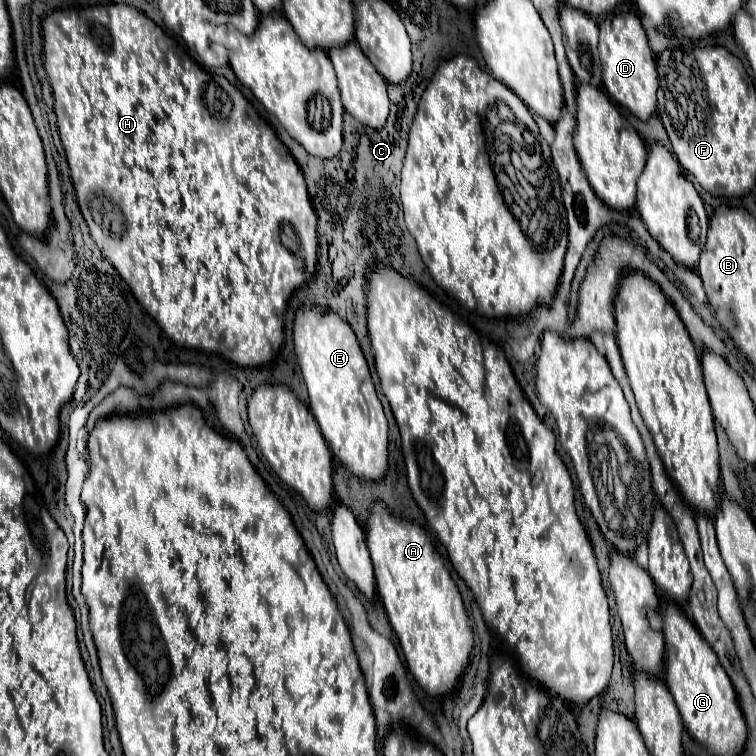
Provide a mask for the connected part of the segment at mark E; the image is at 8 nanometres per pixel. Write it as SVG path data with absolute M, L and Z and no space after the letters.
M302 307L294 319L294 349L308 387L310 411L328 447L356 477L380 479L388 469L388 421L352 327L330 309Z

